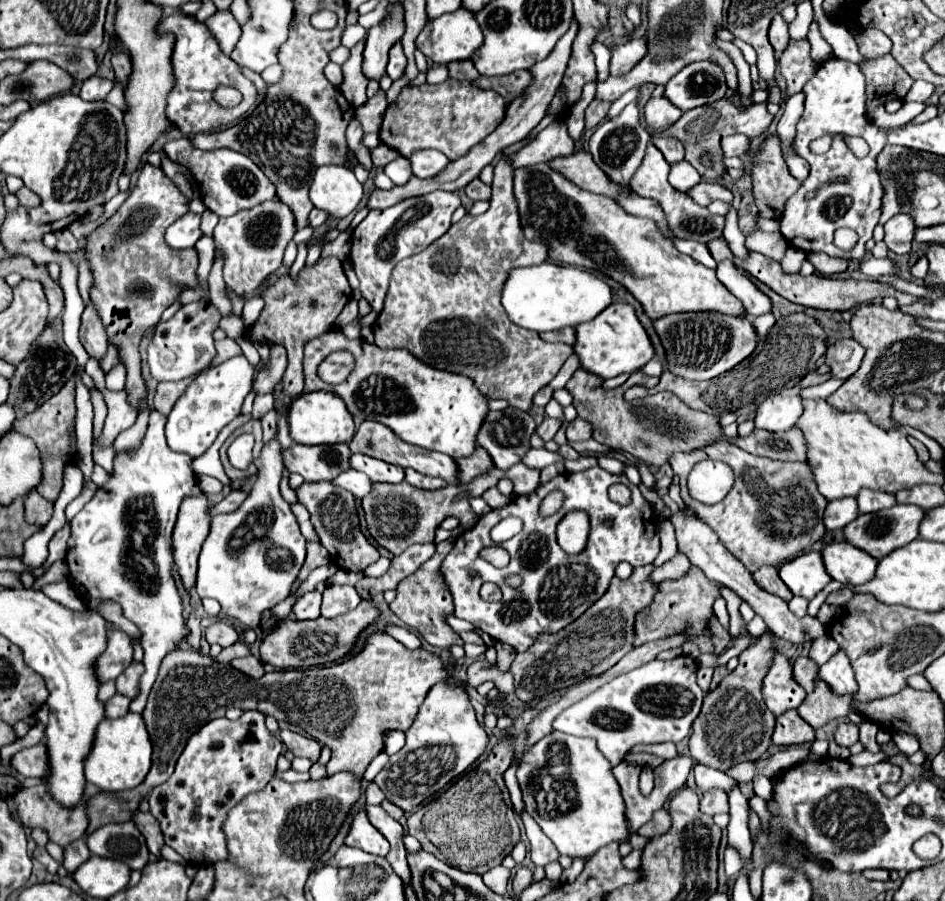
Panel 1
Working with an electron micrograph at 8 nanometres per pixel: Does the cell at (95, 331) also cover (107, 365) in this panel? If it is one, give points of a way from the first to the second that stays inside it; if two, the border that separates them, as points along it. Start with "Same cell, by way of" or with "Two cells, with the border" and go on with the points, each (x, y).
Two cells, with the border (100, 361), (103, 358), (104, 352), (107, 352), (110, 343)

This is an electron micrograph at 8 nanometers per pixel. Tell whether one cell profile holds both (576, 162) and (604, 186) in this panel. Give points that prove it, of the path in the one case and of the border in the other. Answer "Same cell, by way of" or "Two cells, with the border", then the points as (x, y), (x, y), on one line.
Same cell, by way of (593, 169)

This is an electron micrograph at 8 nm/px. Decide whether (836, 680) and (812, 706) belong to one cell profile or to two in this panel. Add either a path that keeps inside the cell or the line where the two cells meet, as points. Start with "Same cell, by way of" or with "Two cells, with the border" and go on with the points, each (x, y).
Two cells, with the border (819, 679), (823, 681), (824, 684), (827, 684), (828, 690), (831, 690), (832, 694), (844, 697), (846, 697), (847, 695), (854, 695)

